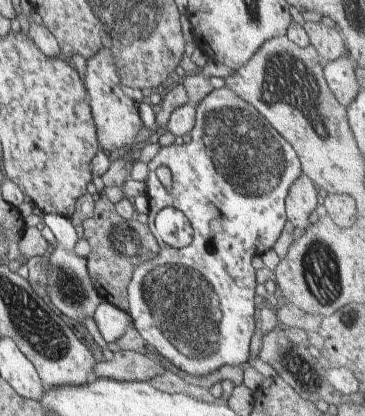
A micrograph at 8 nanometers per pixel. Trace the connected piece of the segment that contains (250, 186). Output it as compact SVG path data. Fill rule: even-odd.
M226 86L219 89L214 89L208 96L205 96L196 105L196 120L194 128L191 130L192 140L183 145L170 145L162 147L160 152L154 156L153 160L147 164L148 178L146 182L147 199L149 200L148 223L147 226L152 234L155 236L160 252L156 257L149 254L147 259L136 267L132 280L128 285L128 313L132 318L132 323L138 334L147 342L157 354L166 358L176 368L180 368L184 373L190 376L208 376L212 372L216 372L222 366L243 366L251 359L250 356L250 340L254 334L256 325L259 324L255 316L258 315L256 306L254 305L254 295L259 292L259 286L256 283L256 269L252 265L252 258L254 255L261 255L268 249L272 249L276 240L283 230L286 229L287 212L285 210L285 198L287 192L292 186L292 183L300 174L302 174L301 164L295 150L280 136L280 133L265 119L256 108L242 100L238 94L234 94L232 90L228 90ZM160 166L166 166L170 169L172 174L172 188L166 188L160 183L156 176L156 169ZM174 207L183 212L190 222L190 226L194 230L194 240L190 242L190 246L186 248L172 248L162 238L158 236L154 221L157 212L163 208Z

